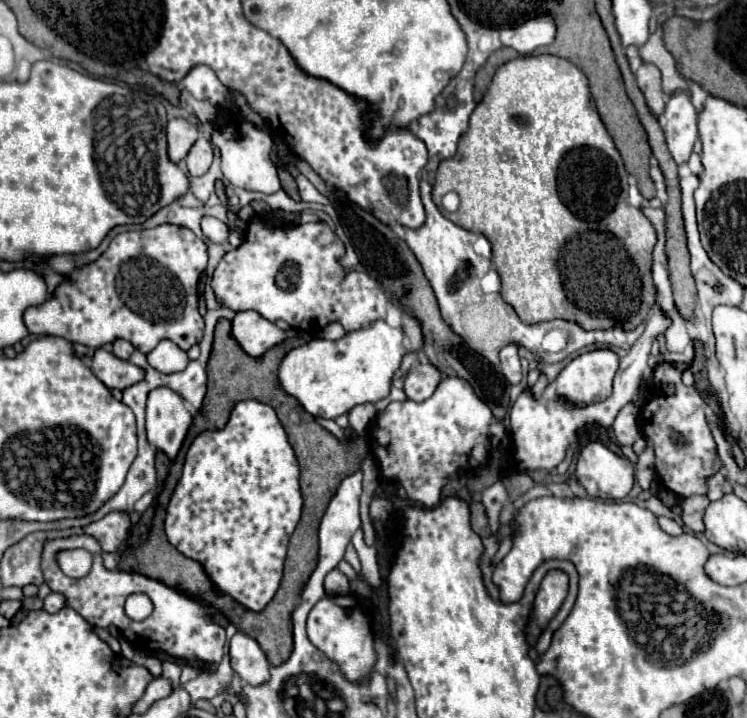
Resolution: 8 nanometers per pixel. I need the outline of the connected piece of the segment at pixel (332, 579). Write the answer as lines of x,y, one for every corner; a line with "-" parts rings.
334,568
332,572
326,574
324,590
326,590
326,596
346,596
350,592
350,584
348,584
346,576
340,574
338,568

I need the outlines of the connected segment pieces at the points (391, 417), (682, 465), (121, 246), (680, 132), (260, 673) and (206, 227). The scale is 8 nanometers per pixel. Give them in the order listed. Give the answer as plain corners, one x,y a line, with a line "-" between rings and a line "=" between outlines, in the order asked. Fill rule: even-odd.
444,378
436,392
426,398
424,402
404,400
404,402
392,402
386,410
382,410
376,418
376,424
372,428
372,450
374,456
380,462
382,474
386,478
396,478
404,488
412,502
432,508
440,502
440,490
444,486
446,476
458,470
470,470
484,462
488,452
488,426
492,422
492,412
480,398
476,398
476,392
464,378
=
660,362
656,366
656,370
652,372
652,382
658,386
658,392
644,404
640,412
640,422
644,436
652,442
654,448
654,468
662,478
664,486
678,496
688,498
696,494
706,494
704,478
712,476
720,468
720,460
716,460
716,442
706,422
706,402
694,386
682,384
682,372
670,362
-
668,384
676,388
674,394
664,392
-
670,430
678,430
682,436
686,436
688,444
676,446
670,440
=
162,224
162,226
156,226
152,230
132,230
132,232
124,232
124,234
118,234
114,236
114,240
110,242
108,250
96,260
96,262
90,262
86,266
80,266
80,268
74,268
70,274
64,274
62,282
56,286
56,290
48,296
48,300
40,306
32,306
26,310
24,318
26,318
26,326
30,330
30,334
36,334
36,336
62,336
74,344
86,344
90,348
100,348
108,342
114,342
114,340
128,340
134,348
138,348
140,352
150,352
162,338
168,338
172,340
178,348
182,348
184,352
188,352
194,344
200,344
200,338
204,336
204,318
202,314
198,312
198,280
200,280
200,274
206,270
206,264
208,264
208,248
204,244
202,238
198,238
196,234
192,234
192,230
188,228
182,228
182,226
172,226
172,224
=
676,92
668,98
664,108
662,130
666,134
668,150
678,164
688,162
694,142
698,140
698,126
696,126
696,110
690,102
686,92
=
236,632
230,640
230,662
232,670
246,684
258,686
270,678
266,654
262,652
260,644
244,632
=
214,216
202,218
202,232
206,238
210,238
212,242
218,242
218,244
224,244
228,240
228,226

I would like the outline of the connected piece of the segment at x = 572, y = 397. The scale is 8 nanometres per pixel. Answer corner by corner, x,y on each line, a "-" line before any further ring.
610,348
592,350
574,358
556,378
556,394
576,404
606,400
612,394
620,356

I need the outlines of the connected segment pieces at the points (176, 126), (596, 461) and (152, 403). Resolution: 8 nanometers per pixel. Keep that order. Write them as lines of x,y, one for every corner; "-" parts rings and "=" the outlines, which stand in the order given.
174,118
166,128
168,136
168,156
172,162
180,162
186,158
192,144
198,140
198,128
190,124
186,118
=
584,440
576,476
592,498
624,498
634,486
634,468
628,458
618,456
610,446
600,440
=
156,388
148,394
146,406
146,430
148,442
162,450
170,460
176,458
182,448
192,422
184,400
170,388

